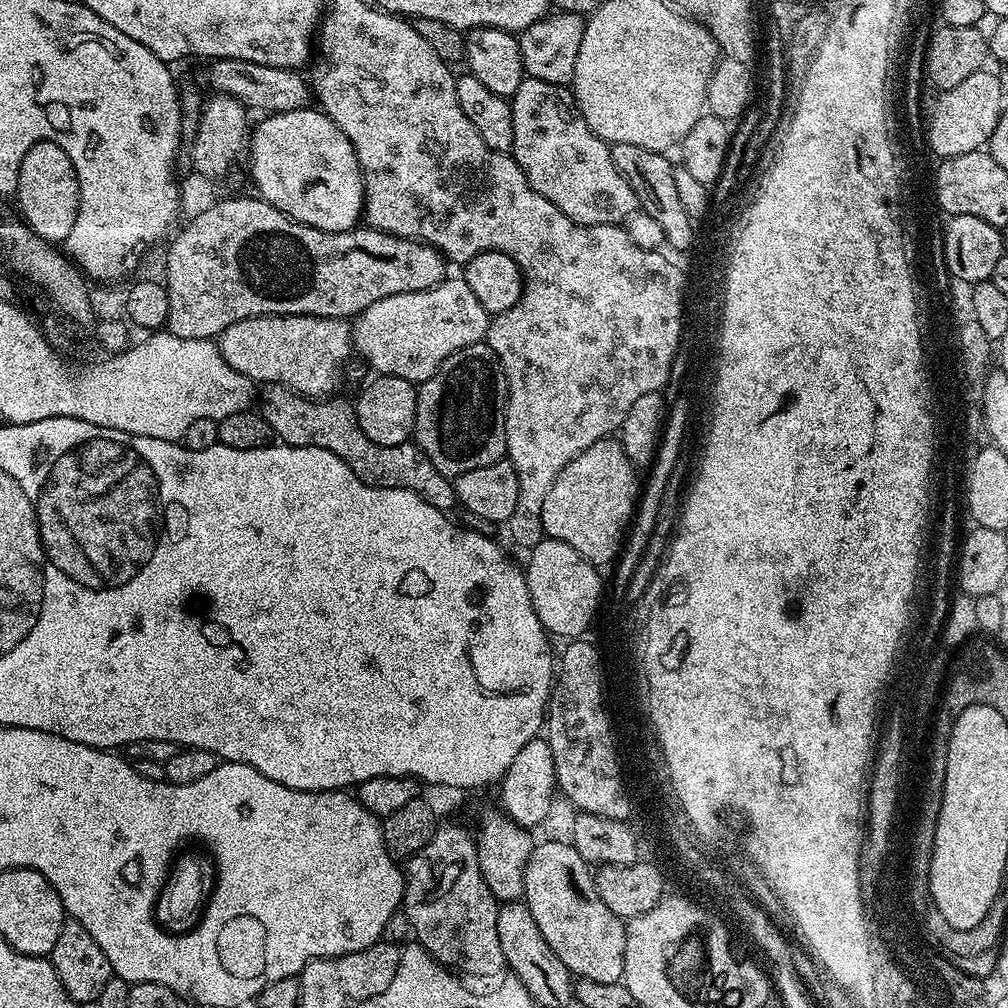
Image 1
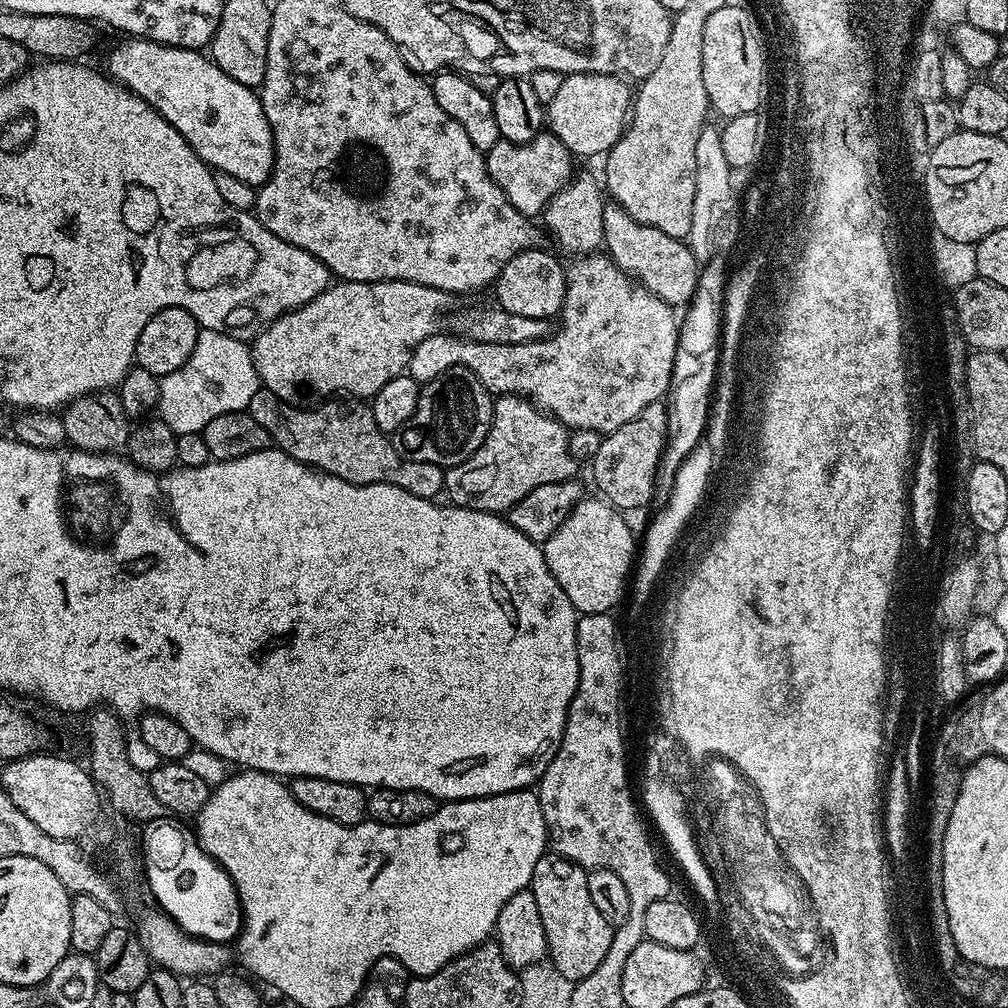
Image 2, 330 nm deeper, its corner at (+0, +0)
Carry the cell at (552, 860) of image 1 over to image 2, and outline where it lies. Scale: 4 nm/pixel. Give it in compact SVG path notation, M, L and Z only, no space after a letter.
M545 854L534 866L530 891L538 902L542 926L548 943L547 959L559 974L577 982L593 974L610 947L614 925L598 914L590 890L586 886L588 872L572 860L555 854Z

